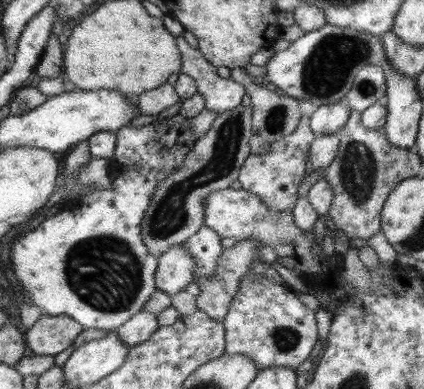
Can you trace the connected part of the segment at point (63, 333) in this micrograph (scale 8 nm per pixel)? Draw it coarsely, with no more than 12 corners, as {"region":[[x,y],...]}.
{"region":[[43,312],[24,337],[30,354],[55,356],[83,330],[70,316]]}

